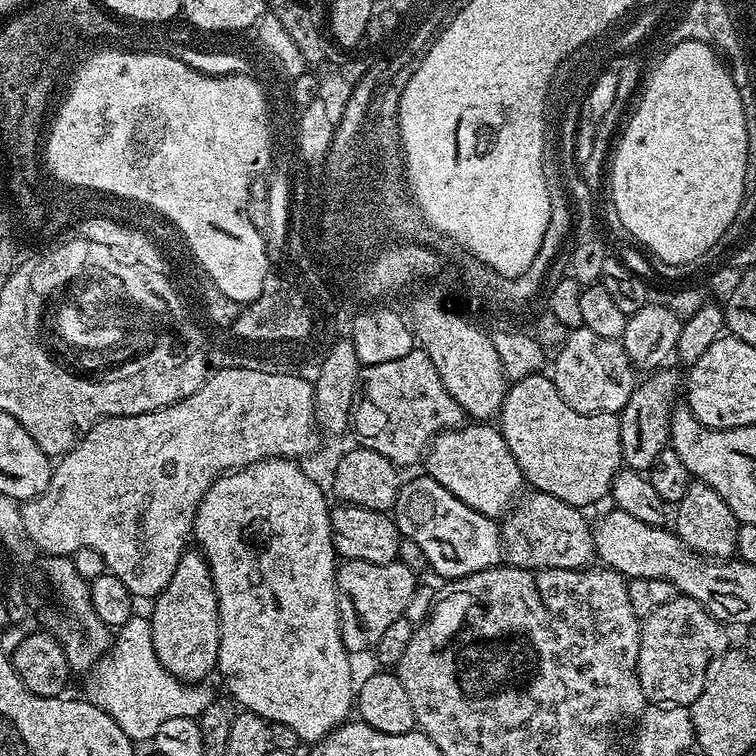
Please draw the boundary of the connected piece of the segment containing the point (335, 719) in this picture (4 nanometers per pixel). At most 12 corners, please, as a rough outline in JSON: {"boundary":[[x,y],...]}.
{"boundary":[[229,470],[191,539],[218,676],[320,742],[354,712],[329,497]]}

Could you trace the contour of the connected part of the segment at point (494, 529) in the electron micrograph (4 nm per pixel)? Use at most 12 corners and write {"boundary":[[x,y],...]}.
{"boundary":[[427,474],[390,515],[445,581],[501,563],[500,524]]}

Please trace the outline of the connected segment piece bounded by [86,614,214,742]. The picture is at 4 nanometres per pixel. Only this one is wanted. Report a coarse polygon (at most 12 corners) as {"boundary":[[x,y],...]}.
{"boundary":[[152,621],[115,629],[86,698],[133,742],[199,718],[211,683],[158,662]]}

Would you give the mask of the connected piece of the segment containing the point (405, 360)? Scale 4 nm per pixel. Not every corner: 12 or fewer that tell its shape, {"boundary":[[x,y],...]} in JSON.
{"boundary":[[422,350],[361,367],[350,428],[397,466],[465,423]]}

